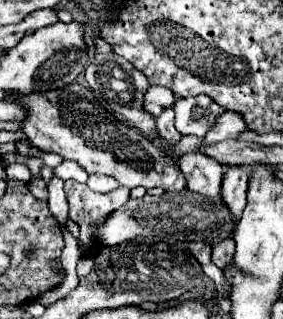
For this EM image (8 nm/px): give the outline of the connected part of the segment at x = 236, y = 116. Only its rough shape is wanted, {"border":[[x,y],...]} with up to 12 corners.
{"border":[[224,111],[204,137],[204,143],[236,139],[250,131],[244,117]]}

